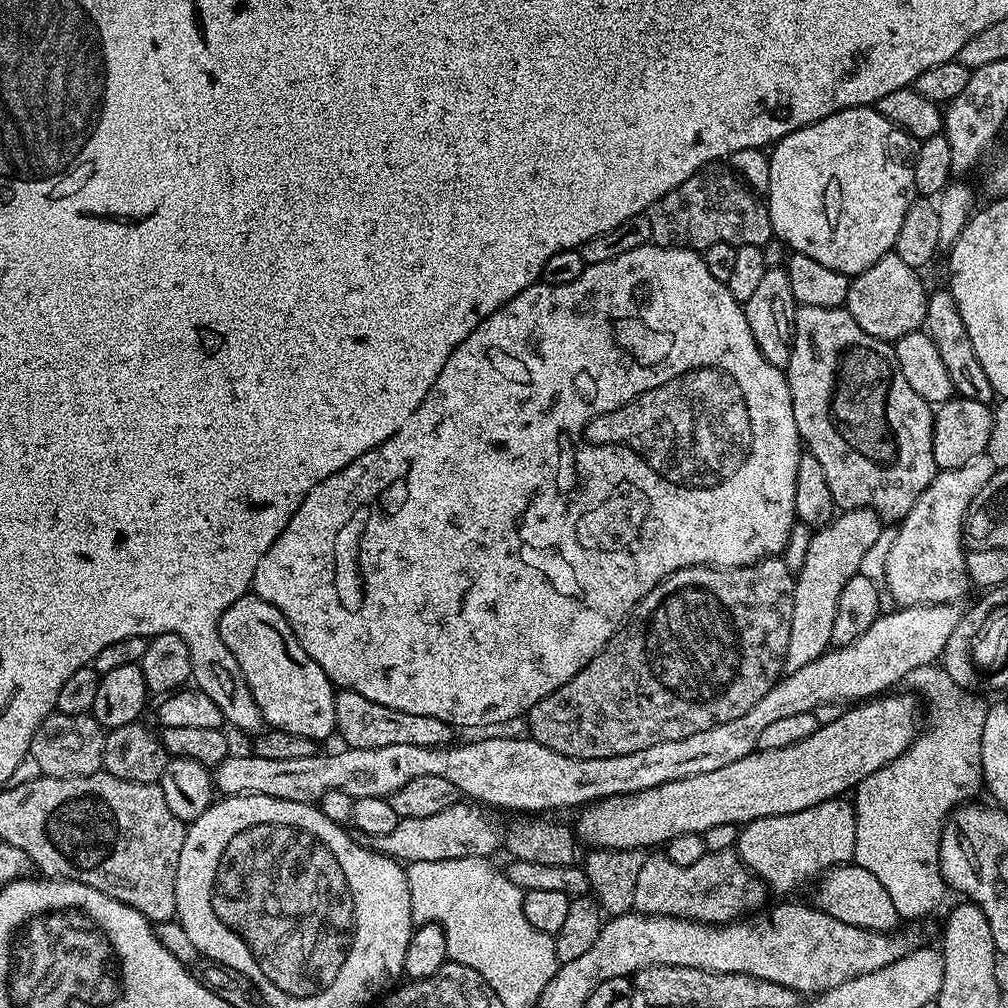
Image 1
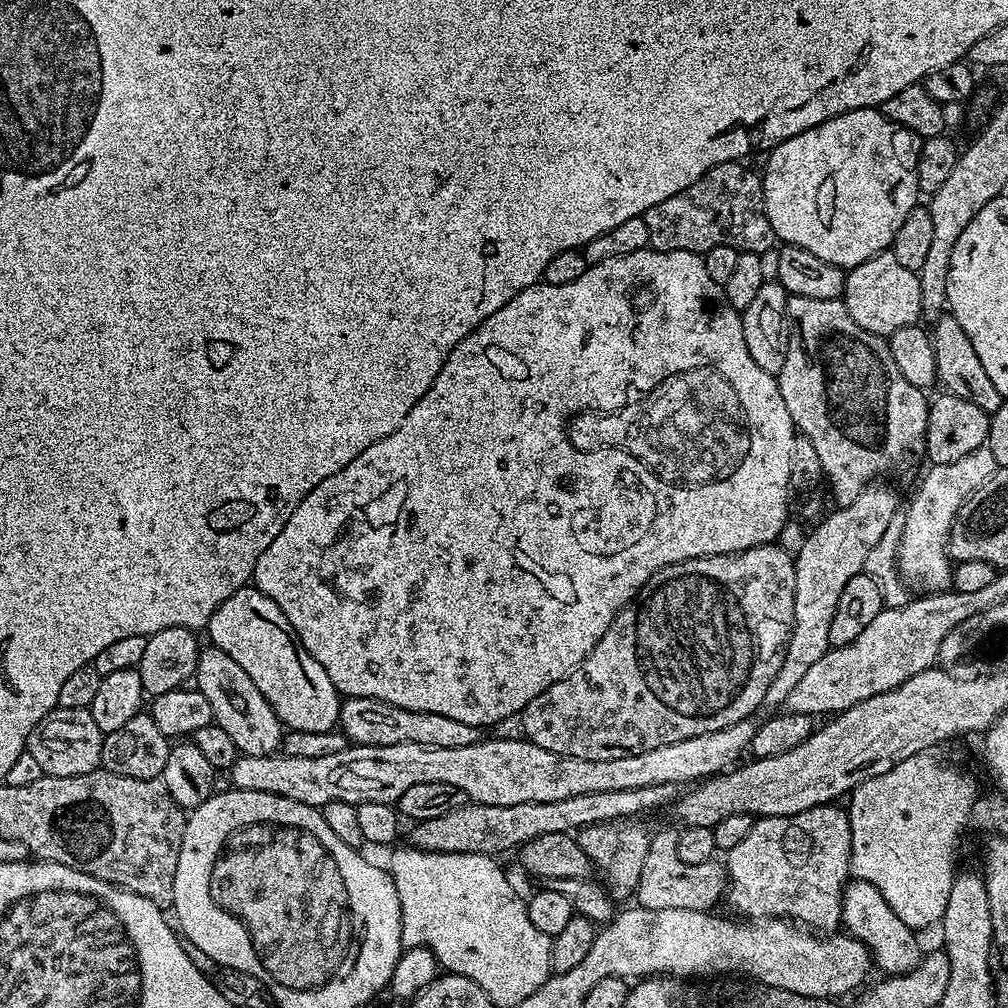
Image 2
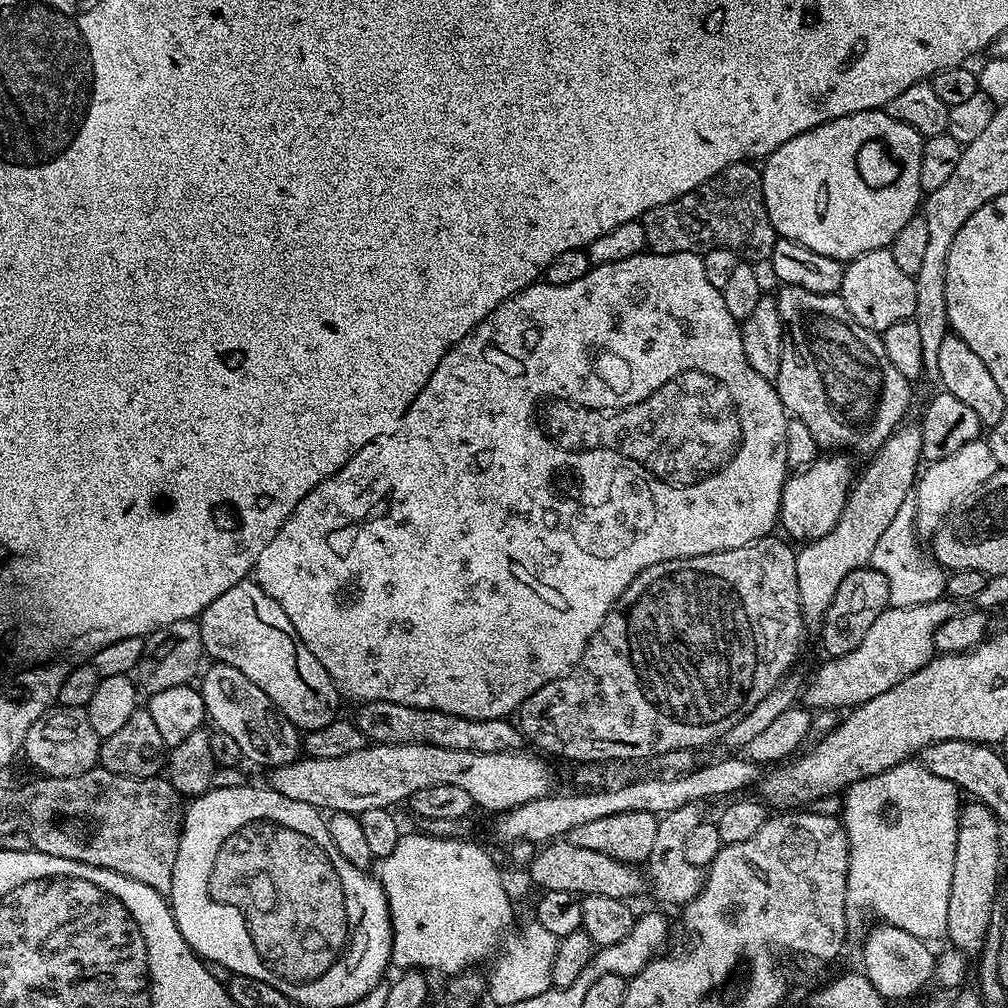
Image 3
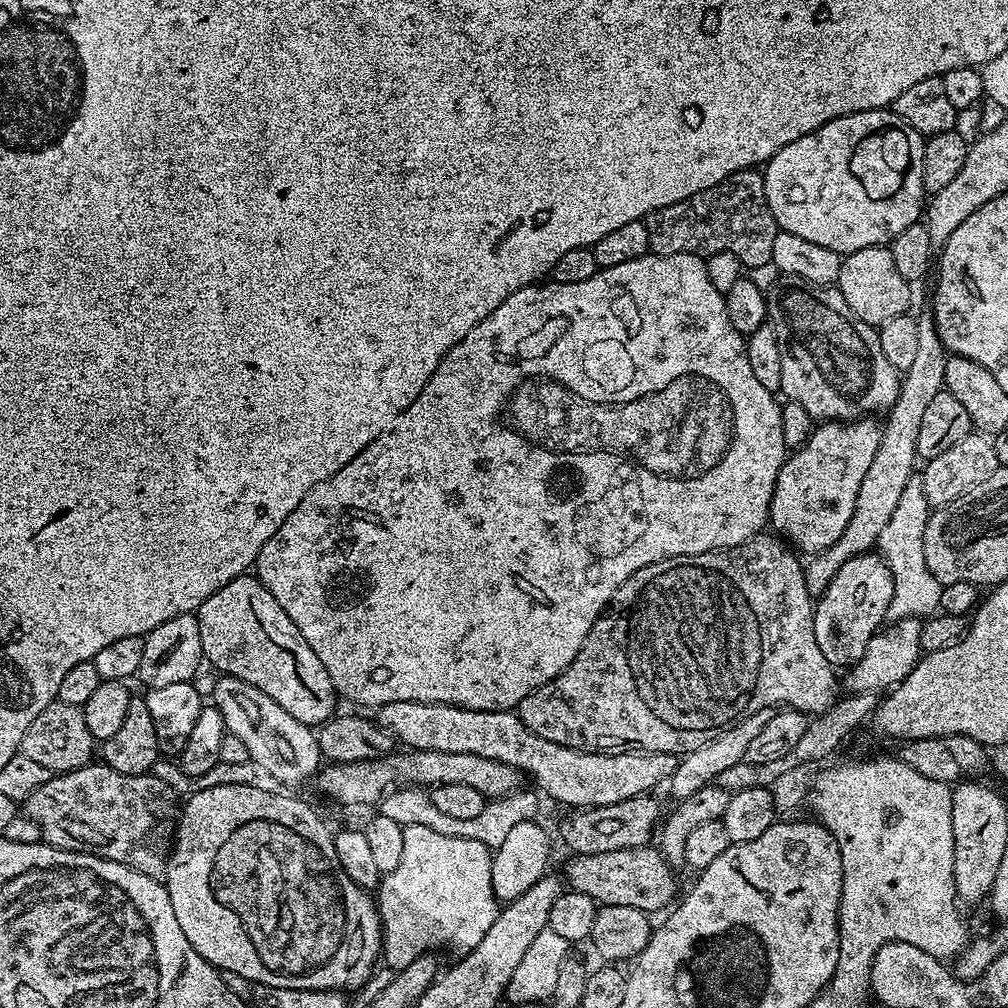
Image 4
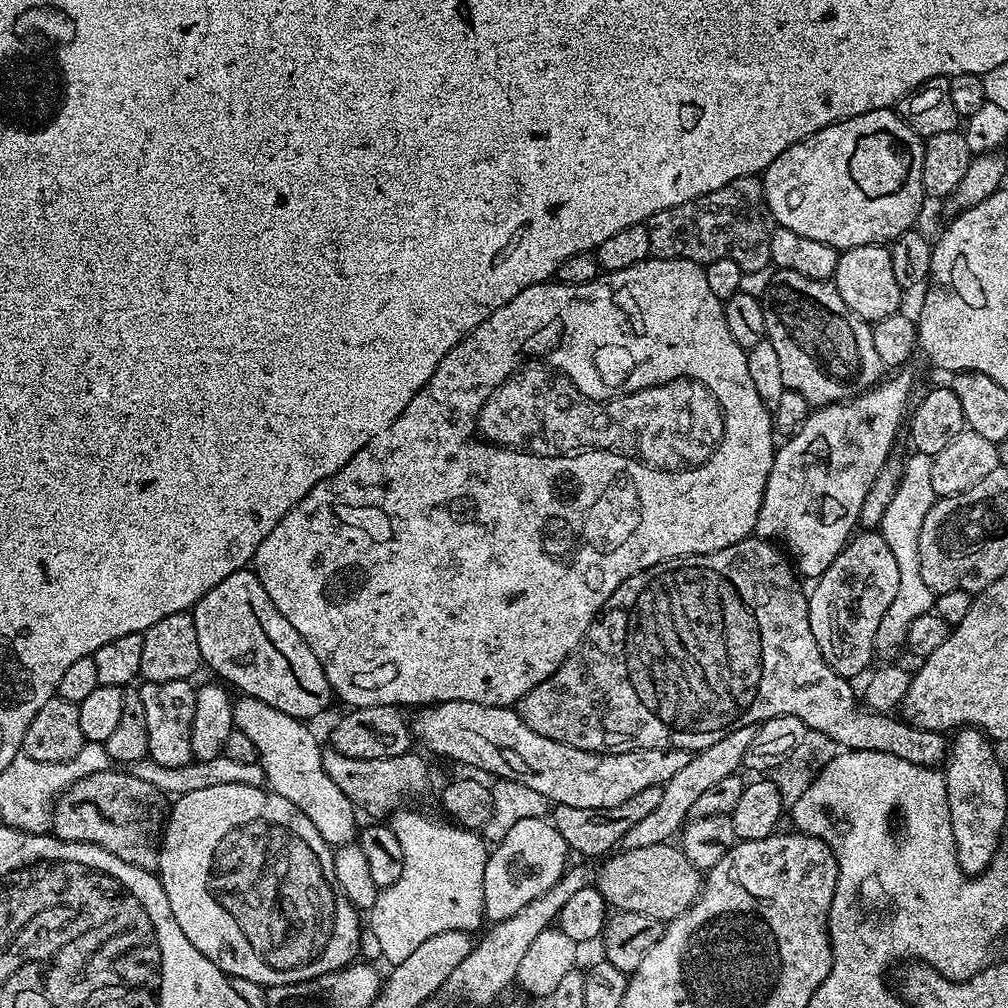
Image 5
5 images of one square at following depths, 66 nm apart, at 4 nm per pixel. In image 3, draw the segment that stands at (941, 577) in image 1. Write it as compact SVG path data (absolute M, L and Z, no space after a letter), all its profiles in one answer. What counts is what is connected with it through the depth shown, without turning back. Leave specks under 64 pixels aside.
M981 438L974 442L966 442L966 446L954 450L954 454L949 454L948 457L941 460L931 461L927 467L919 473L918 483L914 488L916 531L924 538L932 537L948 511L960 503L965 496L978 490L982 482L989 480L995 474L998 465L994 454L990 451L987 439Z

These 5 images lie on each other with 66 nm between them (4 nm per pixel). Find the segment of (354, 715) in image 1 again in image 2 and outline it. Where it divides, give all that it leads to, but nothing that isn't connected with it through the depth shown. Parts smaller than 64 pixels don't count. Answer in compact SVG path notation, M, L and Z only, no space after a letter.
M349 696L341 703L338 728L353 745L362 746L421 744L427 748L453 748L475 744L482 736L481 729L466 722L454 722L454 718L445 718L443 714L402 710L393 704L361 696Z

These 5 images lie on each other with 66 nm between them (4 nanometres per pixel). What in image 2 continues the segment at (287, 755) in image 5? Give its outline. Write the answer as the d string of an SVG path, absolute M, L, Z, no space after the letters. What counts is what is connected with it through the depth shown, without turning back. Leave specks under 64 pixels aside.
M212 648L212 676L197 675L194 680L195 687L206 694L206 702L210 702L214 723L222 726L230 738L234 738L237 753L245 756L273 755L284 743L286 731L281 724L278 714L262 698L258 686L250 682L250 674L234 662L234 658L226 655L221 648Z

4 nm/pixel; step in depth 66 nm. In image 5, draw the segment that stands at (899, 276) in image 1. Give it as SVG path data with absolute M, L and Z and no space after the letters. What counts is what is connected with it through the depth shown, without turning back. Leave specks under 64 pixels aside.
M867 244L843 249L838 258L834 283L838 294L842 294L842 302L846 302L846 306L850 306L850 310L858 314L858 318L875 322L901 311L902 289L898 286L898 278L894 278L891 247Z

